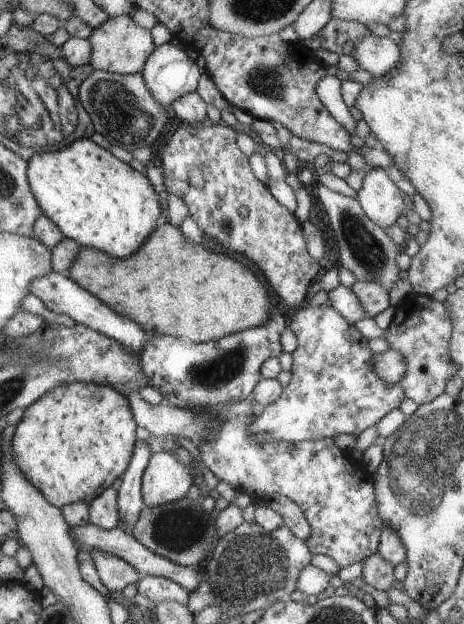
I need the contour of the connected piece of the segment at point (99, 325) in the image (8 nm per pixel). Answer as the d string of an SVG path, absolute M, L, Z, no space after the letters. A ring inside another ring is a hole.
M52 271L49 275L34 280L30 285L30 293L41 299L47 310L54 314L68 315L80 325L115 339L121 346L136 352L137 355L143 352L144 346L154 337L151 333L143 331L143 327L139 323L135 323L133 319L123 317L123 314L119 314L117 310L108 307L103 301L82 289L75 281L72 281L63 273Z

